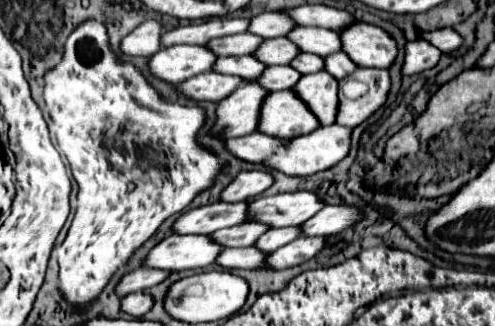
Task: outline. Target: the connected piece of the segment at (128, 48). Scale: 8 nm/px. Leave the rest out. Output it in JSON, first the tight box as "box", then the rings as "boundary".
{"box":[121,19,163,55],"boundary":[[[147,19],[123,39],[121,51],[125,55],[153,55],[161,49],[161,35],[163,23],[157,19]]]}

